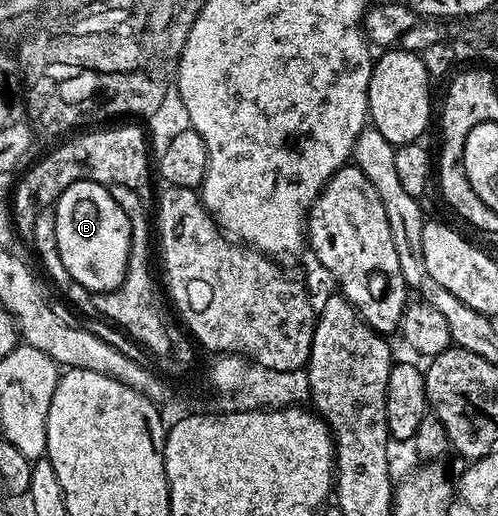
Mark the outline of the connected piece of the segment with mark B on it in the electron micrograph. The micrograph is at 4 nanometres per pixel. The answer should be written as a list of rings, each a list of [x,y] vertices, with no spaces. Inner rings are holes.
[[[98,179],[73,183],[69,187],[65,187],[65,191],[57,198],[53,212],[57,249],[60,252],[61,261],[64,263],[64,272],[92,295],[114,293],[125,279],[130,253],[130,235],[133,230],[125,211],[113,199],[110,188],[106,184],[103,186]]]

